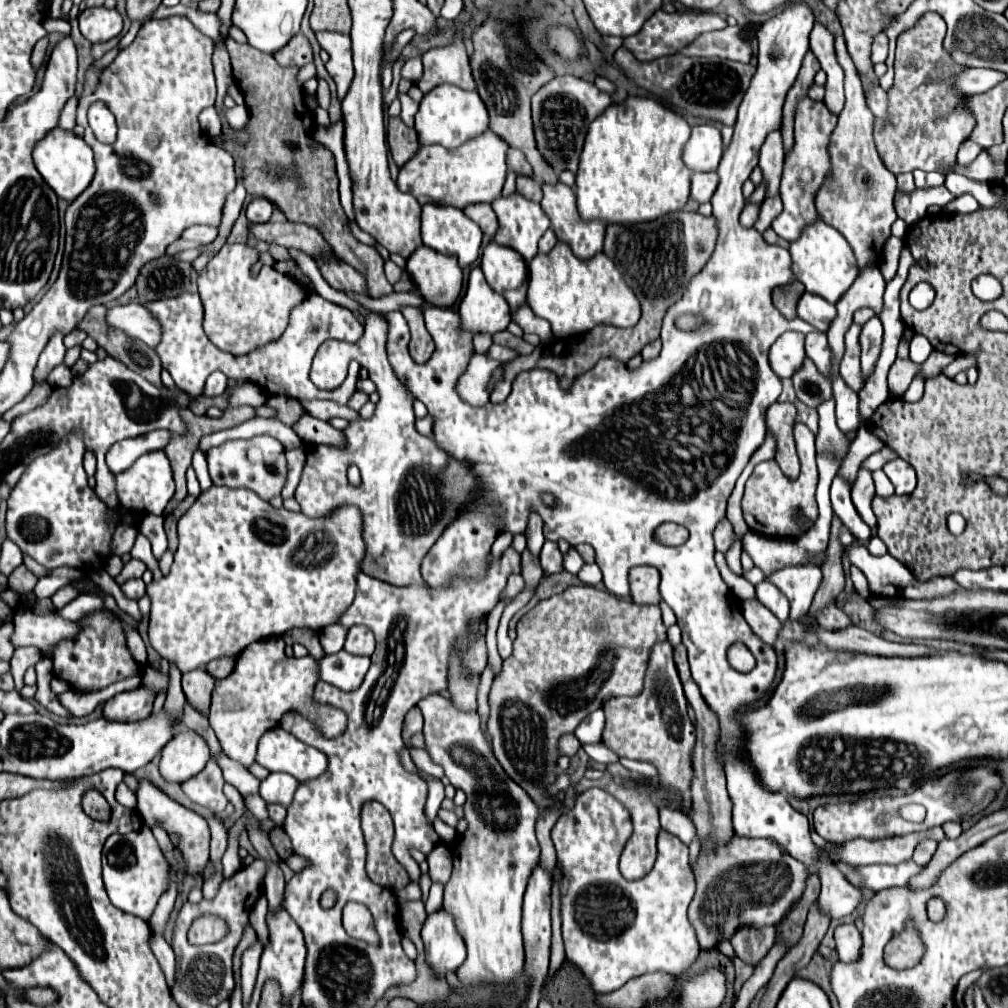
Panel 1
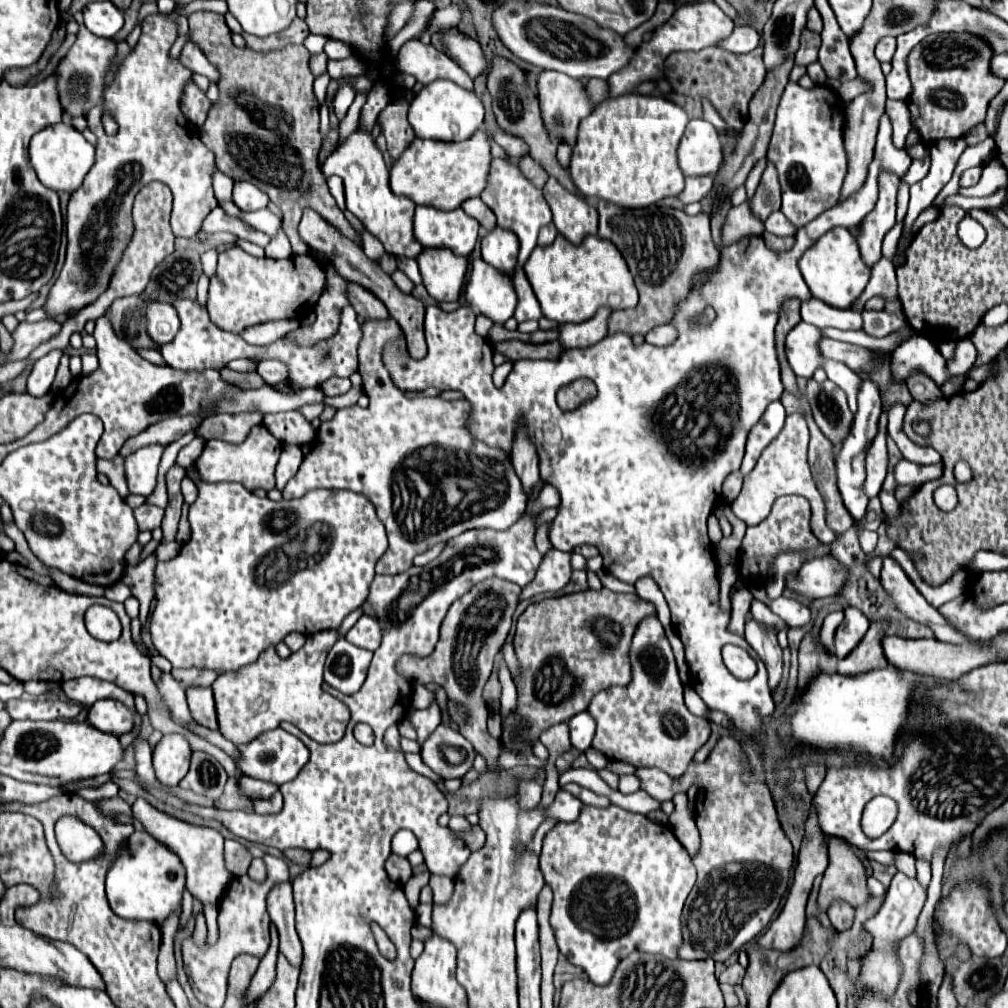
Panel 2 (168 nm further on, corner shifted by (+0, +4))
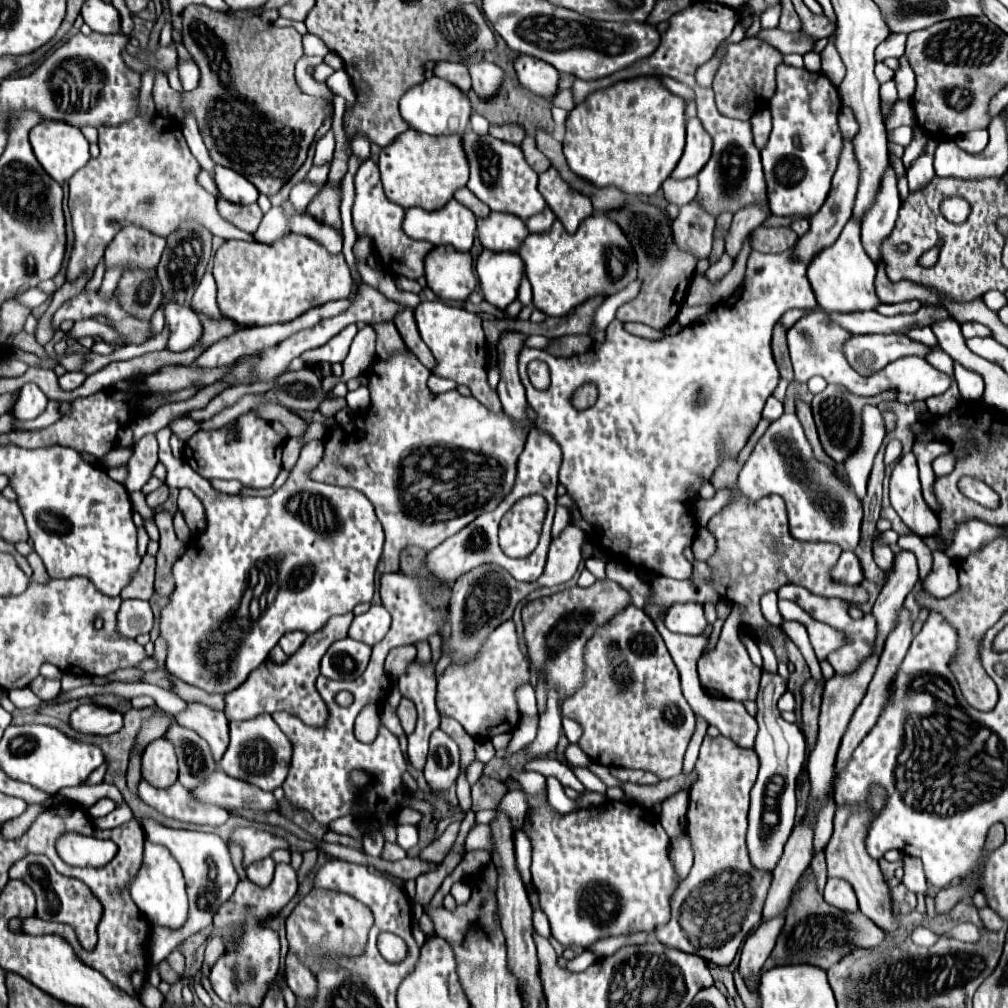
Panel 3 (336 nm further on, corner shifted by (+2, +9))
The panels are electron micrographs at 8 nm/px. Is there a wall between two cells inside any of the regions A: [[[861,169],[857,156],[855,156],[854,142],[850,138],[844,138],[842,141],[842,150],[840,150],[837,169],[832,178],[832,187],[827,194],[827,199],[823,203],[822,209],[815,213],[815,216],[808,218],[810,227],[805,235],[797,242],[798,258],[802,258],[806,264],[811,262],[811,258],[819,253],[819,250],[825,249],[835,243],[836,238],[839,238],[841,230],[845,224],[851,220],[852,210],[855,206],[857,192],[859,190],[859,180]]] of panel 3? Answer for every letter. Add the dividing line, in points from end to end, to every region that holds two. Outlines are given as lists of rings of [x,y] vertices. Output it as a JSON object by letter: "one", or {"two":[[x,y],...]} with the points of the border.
{"A":"one"}

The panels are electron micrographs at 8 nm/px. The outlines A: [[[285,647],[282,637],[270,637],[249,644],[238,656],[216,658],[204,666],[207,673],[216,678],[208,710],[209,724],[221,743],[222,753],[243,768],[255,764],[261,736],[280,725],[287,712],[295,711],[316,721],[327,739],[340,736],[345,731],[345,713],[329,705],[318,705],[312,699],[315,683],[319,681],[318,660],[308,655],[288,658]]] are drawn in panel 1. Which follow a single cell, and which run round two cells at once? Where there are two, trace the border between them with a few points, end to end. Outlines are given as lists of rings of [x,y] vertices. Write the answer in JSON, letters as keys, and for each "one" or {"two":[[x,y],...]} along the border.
{"A":{"two":[[237,656],[233,669],[225,677],[216,679]]}}

